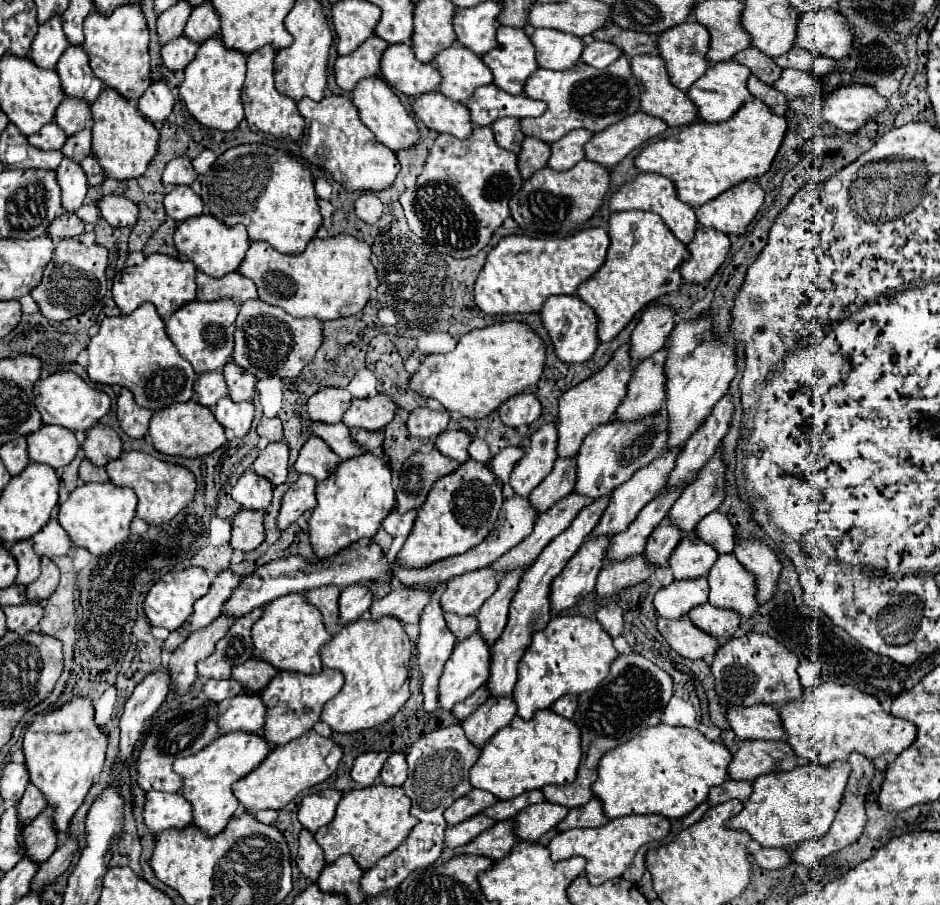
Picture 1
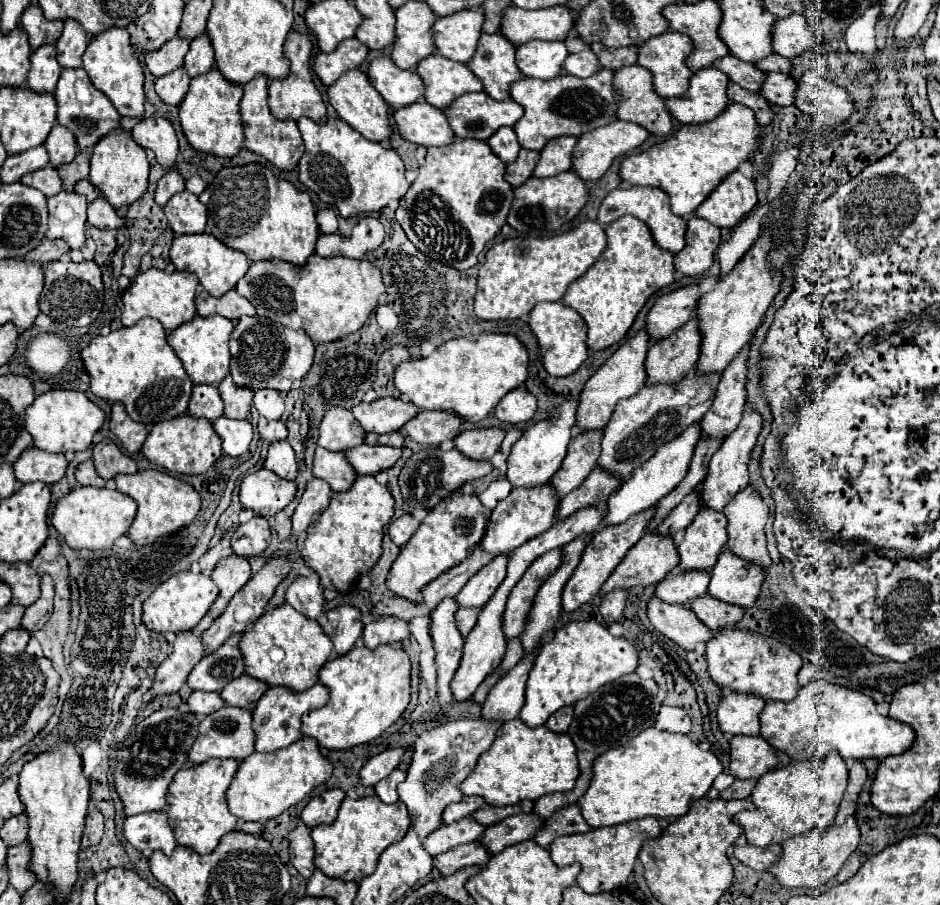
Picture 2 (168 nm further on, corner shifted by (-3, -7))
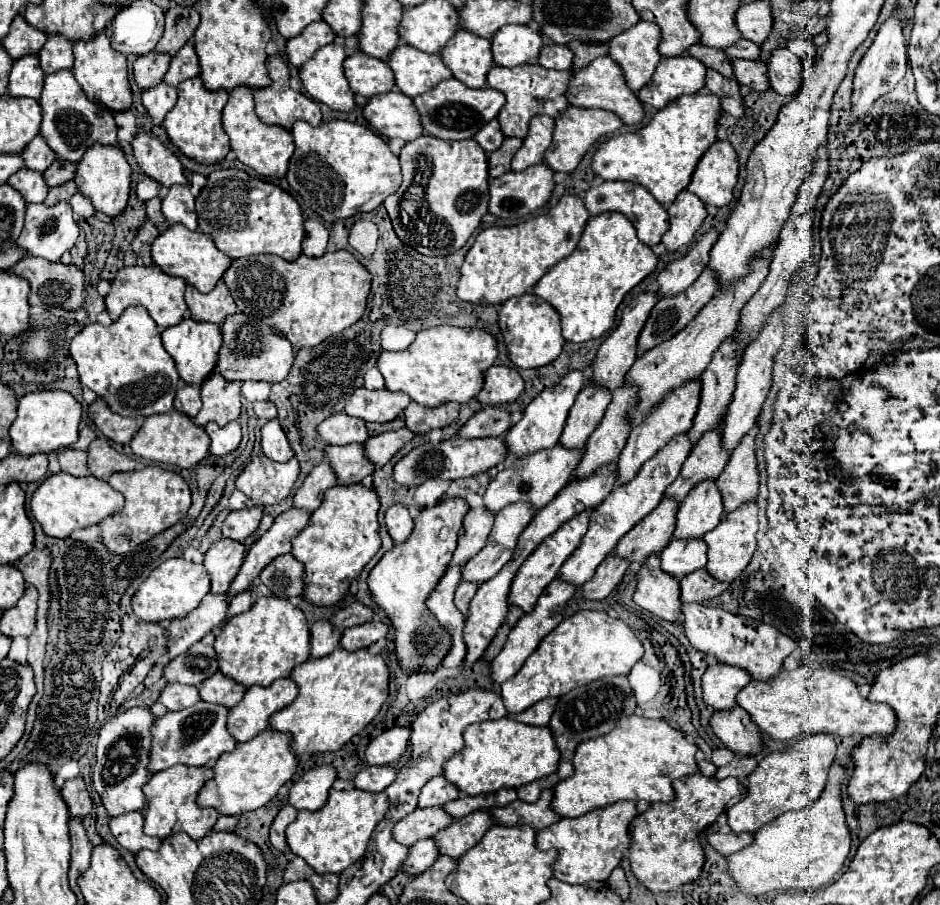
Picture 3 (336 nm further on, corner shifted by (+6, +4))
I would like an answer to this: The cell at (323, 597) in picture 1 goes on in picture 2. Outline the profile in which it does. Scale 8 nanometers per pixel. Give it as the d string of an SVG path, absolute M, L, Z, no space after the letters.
M308 574L308 576L296 576L292 584L286 586L286 602L298 610L300 614L308 618L318 618L324 614L324 596L322 596L322 586L318 582L318 574Z

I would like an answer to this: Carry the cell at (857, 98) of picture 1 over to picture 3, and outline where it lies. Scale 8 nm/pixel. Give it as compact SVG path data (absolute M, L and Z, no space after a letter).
M777 49L767 65L771 87L779 95L795 95L803 81L803 59L789 49Z

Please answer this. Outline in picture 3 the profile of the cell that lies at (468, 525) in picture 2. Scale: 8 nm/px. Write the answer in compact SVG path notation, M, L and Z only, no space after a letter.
M447 497L435 507L421 509L407 541L385 553L369 573L367 583L373 593L373 601L387 611L395 625L395 653L405 671L415 671L415 667L429 667L435 671L443 653L447 653L447 645L451 645L451 637L447 637L447 631L439 625L439 621L435 621L425 599L435 589L455 553L459 529L467 511L469 503L463 497Z

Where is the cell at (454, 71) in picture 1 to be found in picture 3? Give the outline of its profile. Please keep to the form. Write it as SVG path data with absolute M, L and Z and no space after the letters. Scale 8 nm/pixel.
M399 45L391 53L387 63L395 73L397 87L409 97L423 95L439 81L453 77L451 69L443 63L439 55L419 51L411 45Z

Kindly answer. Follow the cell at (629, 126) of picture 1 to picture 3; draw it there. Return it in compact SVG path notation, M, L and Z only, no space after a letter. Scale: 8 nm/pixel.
M573 107L567 109L565 117L555 121L555 133L553 133L553 143L545 153L545 163L551 165L555 171L571 173L579 167L583 155L605 135L611 135L623 127L623 121L611 113L611 111L601 111L601 109L583 109L583 107Z

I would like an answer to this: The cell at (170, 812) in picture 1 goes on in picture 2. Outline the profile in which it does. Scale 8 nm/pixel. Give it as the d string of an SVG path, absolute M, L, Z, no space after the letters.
M146 812L126 818L122 834L138 852L144 854L148 854L146 850L162 850L170 856L178 846L164 812Z

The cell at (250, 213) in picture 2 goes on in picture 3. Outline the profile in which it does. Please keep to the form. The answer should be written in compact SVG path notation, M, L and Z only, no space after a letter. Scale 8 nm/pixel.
M229 167L229 169L215 169L207 177L207 185L201 189L201 193L195 199L197 217L199 217L199 231L209 233L215 241L215 245L227 253L231 259L249 257L257 253L273 253L283 257L285 261L295 261L301 255L301 241L305 237L303 227L303 213L299 203L279 185L263 181L259 177L247 175L247 171Z

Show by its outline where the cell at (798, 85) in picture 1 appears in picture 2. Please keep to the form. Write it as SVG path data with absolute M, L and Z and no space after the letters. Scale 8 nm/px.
M766 72L766 80L760 88L760 94L776 106L790 106L794 102L796 80L782 72Z

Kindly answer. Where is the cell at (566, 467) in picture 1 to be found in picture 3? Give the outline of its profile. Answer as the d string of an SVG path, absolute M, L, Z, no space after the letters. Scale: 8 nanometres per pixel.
M585 385L569 411L559 443L565 449L583 449L591 433L599 427L599 421L603 419L609 403L611 393L599 393L599 389L587 389Z

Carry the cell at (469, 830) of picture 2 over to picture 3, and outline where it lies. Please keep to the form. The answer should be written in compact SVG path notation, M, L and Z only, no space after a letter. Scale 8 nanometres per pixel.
M417 807L415 813L407 815L405 819L401 819L395 825L393 837L399 843L411 847L421 839L435 837L439 831L447 829L451 825L451 821L455 821L455 819L451 815L447 815L443 807L435 807L435 809L419 809Z

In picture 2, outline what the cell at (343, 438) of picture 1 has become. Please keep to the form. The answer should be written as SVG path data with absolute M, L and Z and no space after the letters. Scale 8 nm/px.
M360 444L348 452L344 452L348 462L354 466L358 474L378 474L382 470L388 470L396 464L396 460L402 456L402 448L392 446L368 446Z

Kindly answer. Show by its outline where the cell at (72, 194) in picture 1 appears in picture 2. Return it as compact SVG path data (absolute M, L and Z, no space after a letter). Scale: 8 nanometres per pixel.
M60 192L48 198L48 240L64 240L68 250L86 244L86 208L88 202L76 192Z

